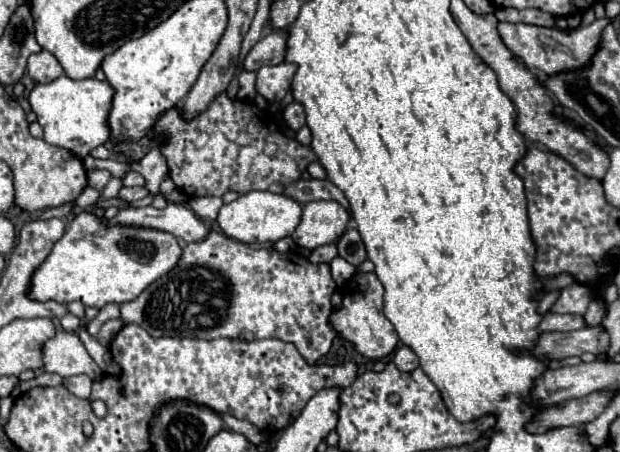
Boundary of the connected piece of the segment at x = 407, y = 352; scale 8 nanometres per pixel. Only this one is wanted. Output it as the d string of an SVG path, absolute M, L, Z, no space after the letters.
M401 345L401 347L395 351L393 363L395 363L397 369L401 369L401 371L413 371L413 369L419 367L417 355L415 355L407 345Z

